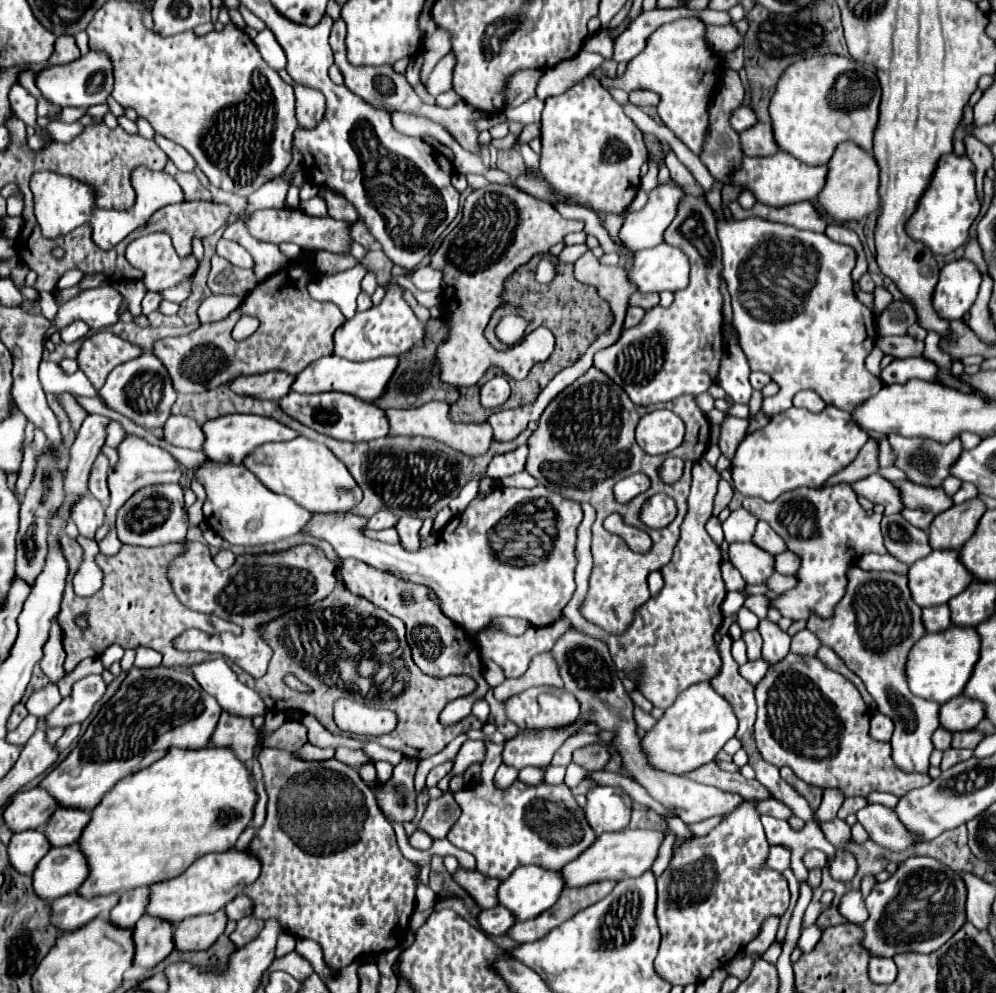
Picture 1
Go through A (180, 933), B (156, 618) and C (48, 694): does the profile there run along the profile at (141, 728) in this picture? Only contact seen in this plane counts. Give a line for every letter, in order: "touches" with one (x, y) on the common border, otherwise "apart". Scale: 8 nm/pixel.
A: apart
B: touches (174, 667)
C: apart

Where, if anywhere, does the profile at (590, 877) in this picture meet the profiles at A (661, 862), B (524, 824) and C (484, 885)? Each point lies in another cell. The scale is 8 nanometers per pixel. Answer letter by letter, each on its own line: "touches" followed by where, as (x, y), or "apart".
A: touches (658, 847)
B: touches (579, 854)
C: apart

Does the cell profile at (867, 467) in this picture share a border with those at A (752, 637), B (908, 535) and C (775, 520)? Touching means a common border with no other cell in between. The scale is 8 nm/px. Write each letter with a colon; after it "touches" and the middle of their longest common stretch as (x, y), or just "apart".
A: apart
B: apart
C: touches (839, 482)

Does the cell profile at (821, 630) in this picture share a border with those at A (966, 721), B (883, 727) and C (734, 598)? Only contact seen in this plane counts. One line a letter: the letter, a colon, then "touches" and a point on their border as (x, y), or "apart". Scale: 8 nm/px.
A: touches (937, 715)
B: touches (890, 720)
C: apart

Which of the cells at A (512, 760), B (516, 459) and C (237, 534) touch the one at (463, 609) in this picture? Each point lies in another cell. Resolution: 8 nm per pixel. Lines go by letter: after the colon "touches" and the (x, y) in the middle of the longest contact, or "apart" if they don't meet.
A: apart
B: touches (492, 478)
C: touches (305, 522)

